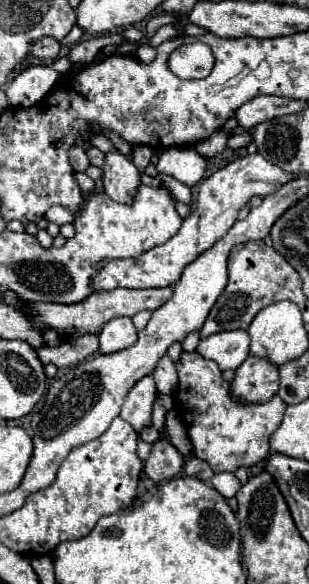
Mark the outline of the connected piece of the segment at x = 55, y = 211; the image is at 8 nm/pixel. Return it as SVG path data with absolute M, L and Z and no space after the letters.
M53 205L47 213L45 213L45 219L49 221L49 223L55 223L55 225L65 225L65 223L73 223L73 213L71 211L67 211L65 207L61 207L61 205Z

